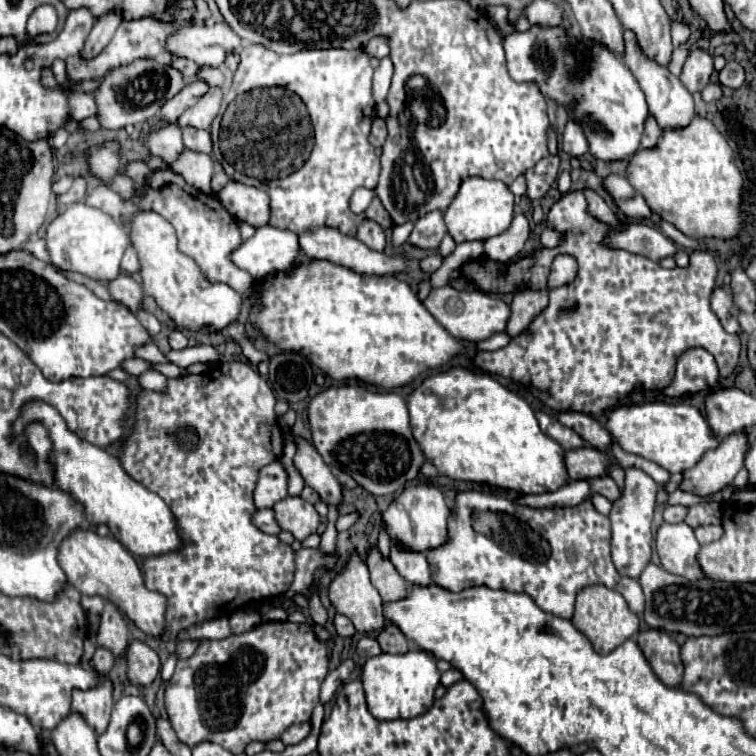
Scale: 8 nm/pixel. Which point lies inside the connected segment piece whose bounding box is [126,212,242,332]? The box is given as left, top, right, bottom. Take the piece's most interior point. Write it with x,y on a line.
171,278

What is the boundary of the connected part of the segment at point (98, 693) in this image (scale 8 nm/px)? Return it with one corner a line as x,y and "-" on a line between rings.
98,674
96,686
88,690
74,690
72,692
72,710
82,714
86,722
96,730
96,734
104,732
110,720
110,712
114,706
112,700
112,680
104,674

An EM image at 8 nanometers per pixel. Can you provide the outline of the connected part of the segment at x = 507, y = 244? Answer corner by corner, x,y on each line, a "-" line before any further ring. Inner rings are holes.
516,214
512,220
512,226
498,236
492,236
484,242
486,256
490,260
496,260
500,264
508,262
510,256
516,256
522,252
526,240
530,236
530,224
524,214

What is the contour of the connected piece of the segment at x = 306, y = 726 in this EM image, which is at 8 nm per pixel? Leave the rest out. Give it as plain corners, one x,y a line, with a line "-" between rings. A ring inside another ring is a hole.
310,722
294,724
294,726
290,726
290,728
280,736
280,740
282,740
284,744
298,744
298,742
302,742
302,740
310,734
310,730
312,730

